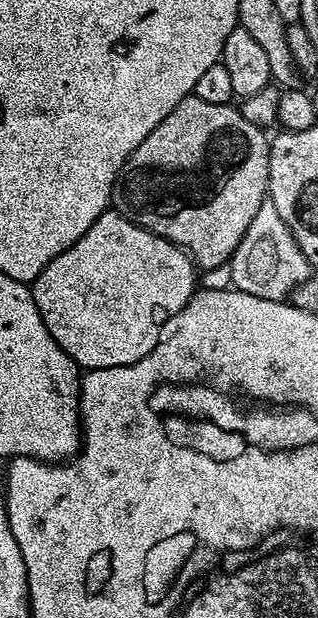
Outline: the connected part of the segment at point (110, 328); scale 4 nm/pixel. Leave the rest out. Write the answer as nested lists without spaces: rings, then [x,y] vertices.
[[[109,209],[98,217],[98,221],[94,221],[94,225],[90,225],[90,229],[86,229],[86,233],[81,239],[74,241],[74,245],[70,245],[70,249],[58,253],[58,257],[54,257],[54,261],[46,264],[42,273],[38,273],[38,277],[30,286],[34,301],[38,305],[38,313],[42,313],[42,321],[46,325],[46,329],[50,329],[50,337],[54,337],[54,341],[58,341],[58,345],[72,358],[72,362],[76,364],[77,368],[97,371],[98,369],[130,365],[134,361],[142,361],[142,357],[150,354],[161,341],[162,332],[160,330],[164,326],[167,328],[173,322],[171,319],[191,301],[192,294],[196,291],[196,274],[198,274],[197,268],[181,247],[175,247],[170,241],[150,233],[144,227],[139,227],[137,223],[122,217],[114,209]]]

